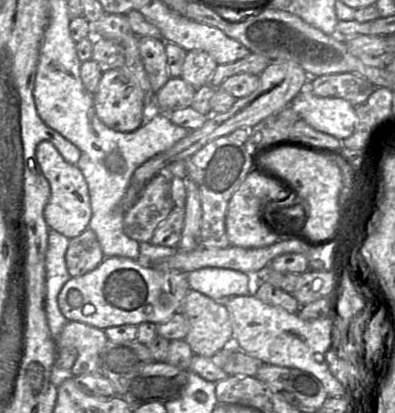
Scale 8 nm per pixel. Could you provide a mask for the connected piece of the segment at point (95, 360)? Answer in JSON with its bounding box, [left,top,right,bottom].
[56,321,109,377]

